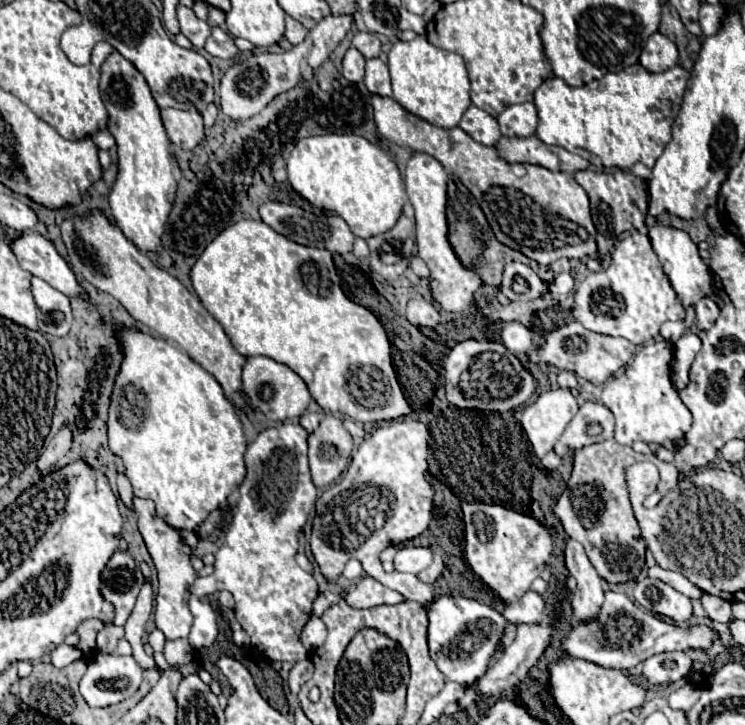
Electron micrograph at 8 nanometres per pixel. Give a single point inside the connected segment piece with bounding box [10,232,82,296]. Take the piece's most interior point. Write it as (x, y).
(36, 254)

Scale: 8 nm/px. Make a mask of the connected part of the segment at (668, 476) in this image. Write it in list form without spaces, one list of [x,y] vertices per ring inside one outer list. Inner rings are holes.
[[[650,456],[648,460],[656,462],[658,464],[658,470],[660,470],[660,476],[664,476],[664,486],[670,486],[674,488],[678,484],[678,470],[674,464],[666,464],[666,462],[660,462],[656,456]]]

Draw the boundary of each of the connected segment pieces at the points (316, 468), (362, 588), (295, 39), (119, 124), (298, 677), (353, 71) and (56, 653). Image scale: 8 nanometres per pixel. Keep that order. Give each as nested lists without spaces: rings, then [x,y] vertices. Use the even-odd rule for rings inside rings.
[[[328,414],[308,436],[310,474],[316,488],[330,486],[346,470],[352,448],[352,436],[346,432],[340,418]]]
[[[364,576],[356,584],[356,588],[346,594],[346,602],[352,608],[372,608],[372,606],[380,606],[380,604],[400,604],[400,602],[404,602],[404,596],[396,590],[386,588],[378,580]]]
[[[286,16],[286,32],[284,32],[284,36],[288,38],[290,44],[300,44],[306,38],[306,32],[308,30],[302,24],[298,24],[298,20]]]
[[[112,52],[100,68],[100,94],[110,114],[108,130],[118,144],[118,176],[108,198],[116,226],[140,250],[158,252],[160,236],[174,204],[174,192],[182,178],[160,120],[160,110],[146,78],[120,52]]]
[[[302,660],[302,662],[296,662],[290,670],[290,676],[288,676],[288,684],[290,684],[290,692],[292,694],[298,694],[300,686],[304,682],[310,680],[310,676],[314,674],[314,664],[310,660]]]
[[[348,48],[342,60],[342,76],[350,82],[362,82],[364,64],[366,64],[366,58],[356,48]]]
[[[66,644],[60,645],[60,648],[56,648],[51,654],[51,663],[54,666],[68,666],[72,662],[76,662],[78,658],[82,658],[84,654],[76,648],[76,646],[69,646]]]

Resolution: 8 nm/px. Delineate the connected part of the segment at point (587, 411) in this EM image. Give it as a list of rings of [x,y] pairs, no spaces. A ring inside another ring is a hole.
[[[586,402],[580,406],[576,416],[570,420],[570,424],[566,426],[566,430],[560,436],[554,450],[560,456],[564,456],[564,452],[568,448],[578,450],[582,446],[608,440],[608,438],[612,438],[612,434],[614,434],[612,412],[604,404]]]

